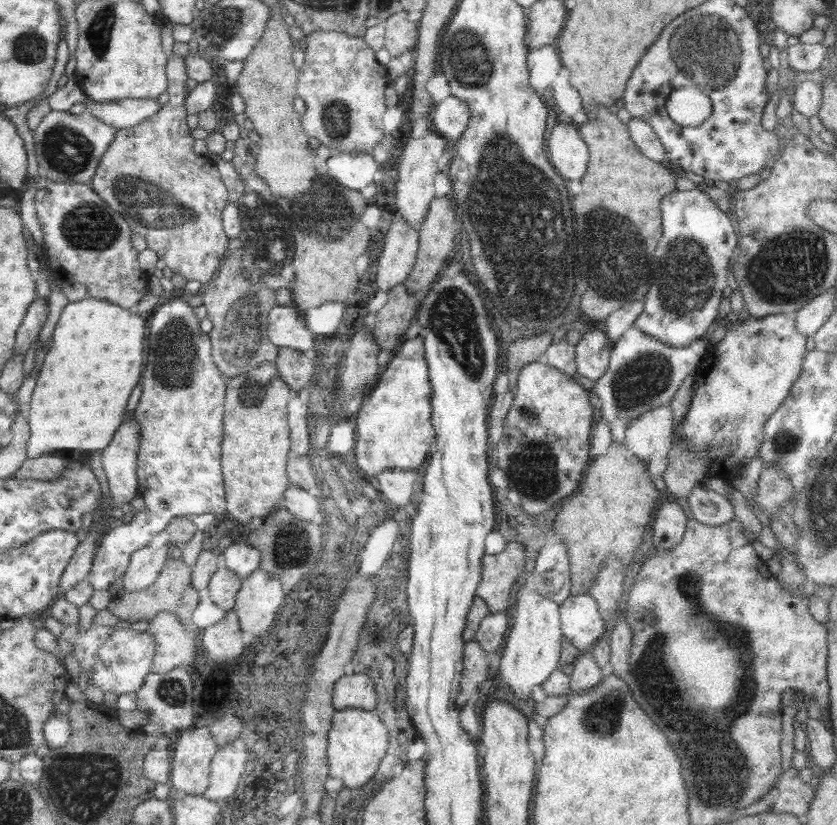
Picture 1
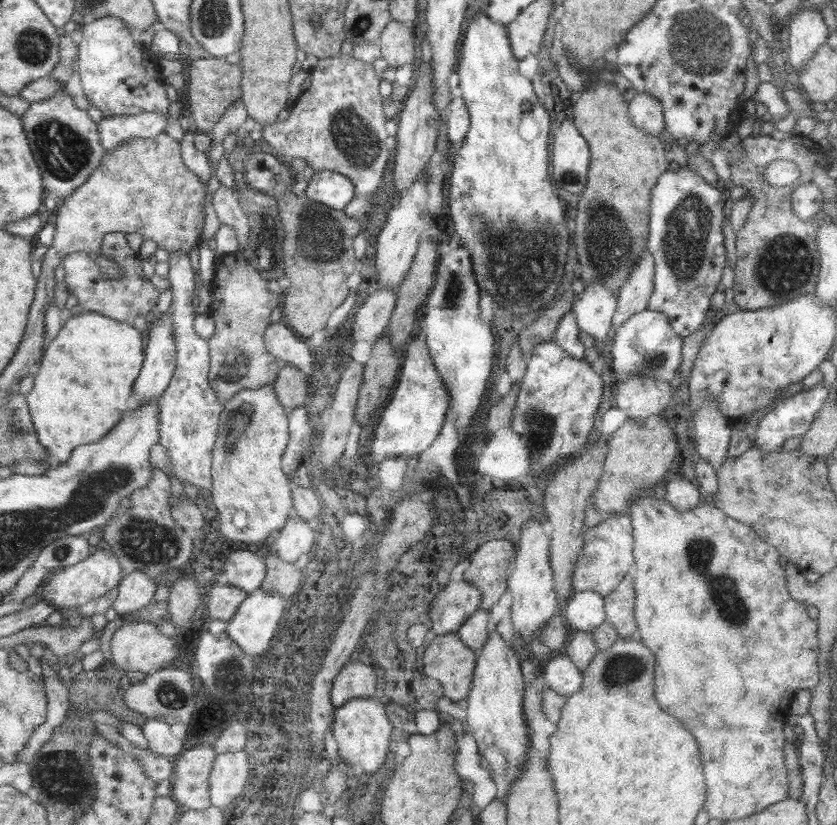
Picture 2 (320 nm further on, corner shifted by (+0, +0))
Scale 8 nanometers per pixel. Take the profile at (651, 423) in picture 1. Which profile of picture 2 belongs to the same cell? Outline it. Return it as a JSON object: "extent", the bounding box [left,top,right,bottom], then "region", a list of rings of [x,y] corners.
{"extent":[614,377,673,425],"region":[[[630,377],[614,386],[614,405],[628,412],[637,423],[643,425],[654,417],[663,414],[666,406],[672,402],[673,389],[669,382],[650,377]]]}

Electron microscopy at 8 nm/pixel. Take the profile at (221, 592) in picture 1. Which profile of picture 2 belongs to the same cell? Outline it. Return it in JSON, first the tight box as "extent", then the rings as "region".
{"extent":[205,580,247,623],"region":[[[222,580],[208,582],[208,594],[205,600],[205,618],[214,618],[228,623],[238,610],[247,593]]]}

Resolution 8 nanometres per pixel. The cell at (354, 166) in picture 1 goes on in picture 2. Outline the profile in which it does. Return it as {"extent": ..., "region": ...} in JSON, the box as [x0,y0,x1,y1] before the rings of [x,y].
{"extent":[305,169,355,211],"region":[[[323,169],[310,178],[305,196],[329,206],[332,210],[344,211],[346,205],[355,197],[355,188],[345,175]]]}

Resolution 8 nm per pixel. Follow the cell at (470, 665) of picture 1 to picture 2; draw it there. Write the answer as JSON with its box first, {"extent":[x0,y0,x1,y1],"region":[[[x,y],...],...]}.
{"extent":[423,632,476,702],"region":[[[456,632],[431,635],[423,664],[426,677],[438,680],[444,697],[454,702],[467,698],[471,689],[476,658]]]}

